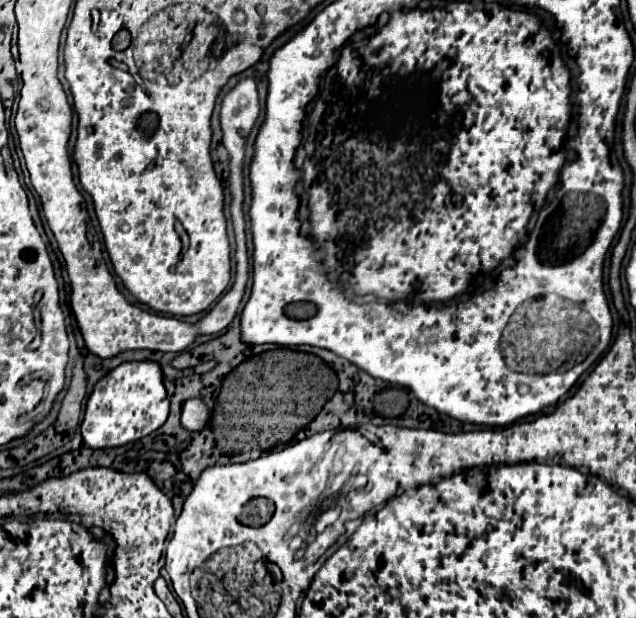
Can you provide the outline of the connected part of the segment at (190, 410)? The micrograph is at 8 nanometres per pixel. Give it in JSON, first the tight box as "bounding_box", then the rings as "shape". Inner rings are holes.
{"bounding_box":[182,398,210,432],"shape":[[[192,398],[192,400],[184,402],[182,426],[186,430],[190,430],[190,432],[202,430],[204,424],[208,422],[208,418],[210,418],[210,410],[208,410],[208,406],[200,398]]]}

